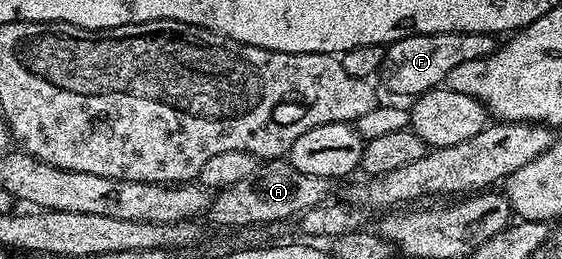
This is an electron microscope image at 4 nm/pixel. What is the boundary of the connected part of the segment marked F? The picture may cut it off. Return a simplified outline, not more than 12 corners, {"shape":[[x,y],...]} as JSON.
{"shape":[[484,33],[409,35],[385,48],[398,95],[441,88],[496,49]]}

